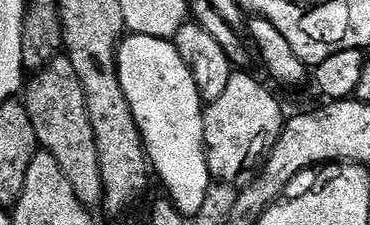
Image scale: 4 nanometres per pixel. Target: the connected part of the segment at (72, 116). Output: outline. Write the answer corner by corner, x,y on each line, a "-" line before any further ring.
59,56
53,58
42,70
33,75
34,78
25,83
24,105
32,124
36,128
38,145
45,153
54,157
56,164
68,176
68,184
72,184
72,192
88,208
97,207
102,200
102,177
100,176
100,156
96,152
96,136
92,132
92,120
88,116
88,104
84,96
84,88
80,84
80,76
76,76
76,68
72,68
69,58

